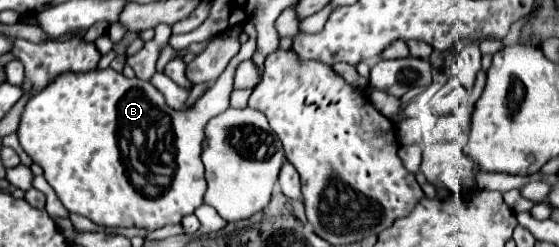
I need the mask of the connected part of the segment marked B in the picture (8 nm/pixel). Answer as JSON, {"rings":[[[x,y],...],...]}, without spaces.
{"rings":[[[254,19],[244,23],[244,31],[248,33],[248,41],[240,47],[238,55],[232,57],[214,87],[198,99],[198,105],[186,111],[166,107],[164,97],[148,81],[136,77],[126,79],[112,69],[64,73],[26,103],[18,127],[20,143],[32,161],[44,167],[44,177],[70,213],[88,217],[92,223],[104,227],[144,227],[154,231],[164,225],[178,225],[182,217],[194,213],[204,203],[206,179],[202,171],[202,127],[206,127],[212,115],[220,115],[230,107],[236,65],[250,59],[256,51]]]}

